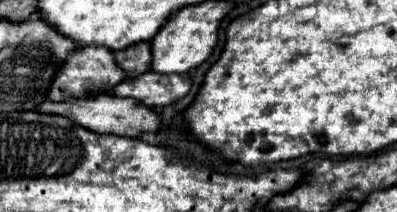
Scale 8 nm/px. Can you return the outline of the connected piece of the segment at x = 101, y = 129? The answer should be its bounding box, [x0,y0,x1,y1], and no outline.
[38,94,160,136]

